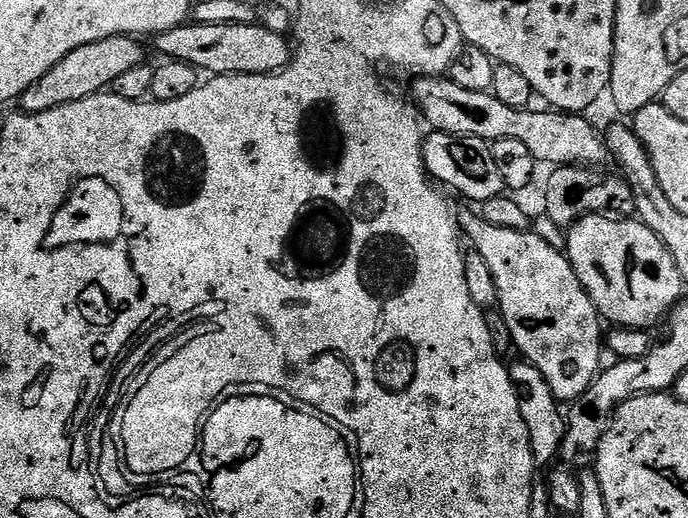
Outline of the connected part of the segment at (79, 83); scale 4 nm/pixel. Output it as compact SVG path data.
M111 36L86 46L78 46L78 50L70 50L70 54L66 54L58 66L46 70L46 74L42 74L34 86L20 95L19 111L24 114L42 114L46 110L54 110L63 104L78 102L87 96L111 89L120 75L145 63L144 48L140 44L143 43L139 39L130 36Z

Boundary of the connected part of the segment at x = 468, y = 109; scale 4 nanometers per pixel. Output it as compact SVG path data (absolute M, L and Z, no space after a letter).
M416 78L411 81L412 96L420 107L419 115L428 119L428 128L445 132L451 136L473 136L482 138L485 142L501 140L502 138L514 138L514 142L523 142L526 150L541 165L547 166L600 166L605 159L609 159L610 153L605 137L596 133L596 128L590 121L584 120L583 115L544 110L548 112L532 112L531 107L515 108L505 106L498 102L498 98L492 96L491 91L475 92L474 90L462 90L453 80L447 78Z

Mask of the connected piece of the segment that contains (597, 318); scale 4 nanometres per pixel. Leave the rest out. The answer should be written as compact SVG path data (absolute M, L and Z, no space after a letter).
M472 212L459 213L458 223L461 233L467 239L468 236L472 239L471 247L480 252L482 258L486 258L486 266L490 266L490 274L494 274L496 304L500 317L510 330L515 351L521 352L519 355L545 376L557 400L573 402L579 399L602 368L602 317L597 312L590 294L586 294L582 282L578 282L567 255L554 250L554 246L550 246L550 242L546 242L539 231L506 230L502 226L486 222L483 215L476 213L475 216Z

